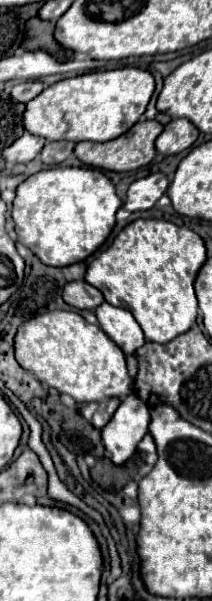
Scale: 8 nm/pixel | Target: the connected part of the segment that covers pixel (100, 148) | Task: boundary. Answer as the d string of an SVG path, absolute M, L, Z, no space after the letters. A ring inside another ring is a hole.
M144 120L144 122L136 122L136 126L132 126L132 130L128 130L126 134L110 140L110 142L78 142L74 148L74 154L80 162L84 162L86 166L92 168L104 168L104 170L114 170L114 172L128 172L128 170L136 170L140 166L146 166L152 162L152 158L156 156L156 148L154 148L154 140L158 138L158 134L162 132L162 124L156 120Z

